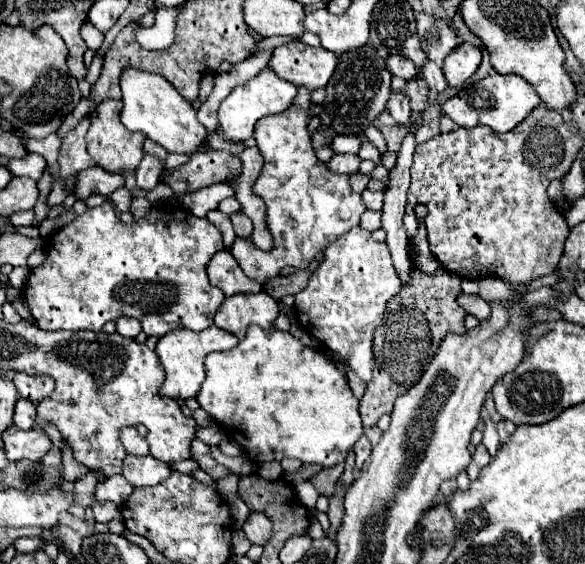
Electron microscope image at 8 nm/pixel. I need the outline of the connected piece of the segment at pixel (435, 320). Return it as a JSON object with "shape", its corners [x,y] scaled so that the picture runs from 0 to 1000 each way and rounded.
{"shape":[[[703,475],[699,500],[662,535],[655,571],[641,582],[638,674],[627,681],[624,702],[614,720],[624,755],[638,755],[648,738],[668,734],[675,706],[692,699],[720,674],[723,656],[737,642],[737,631],[744,631],[757,596],[764,596],[768,589],[798,589],[798,550],[781,539],[785,521],[788,493],[774,482],[750,475],[740,486],[723,486],[716,475]]]}

